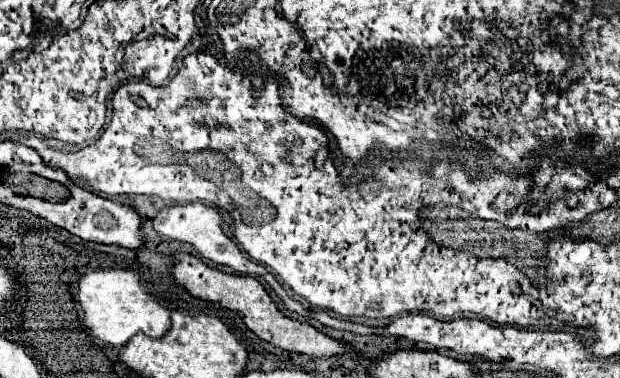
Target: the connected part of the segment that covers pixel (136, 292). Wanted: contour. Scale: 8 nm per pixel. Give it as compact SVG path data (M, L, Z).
M103 269L103 271L91 271L81 277L79 281L79 303L85 313L85 323L93 333L113 345L121 347L137 333L145 333L153 339L165 337L165 331L169 331L171 311L163 305L159 305L139 281L139 273L129 269Z

